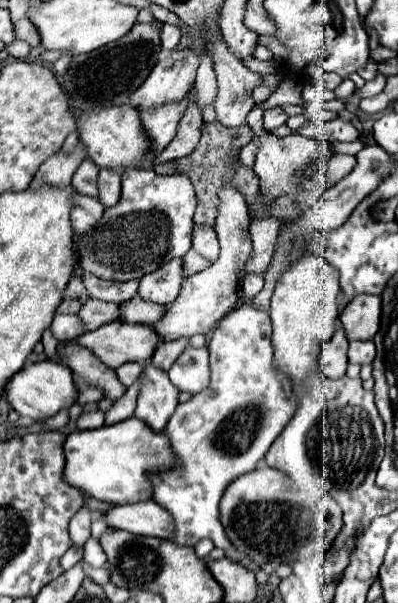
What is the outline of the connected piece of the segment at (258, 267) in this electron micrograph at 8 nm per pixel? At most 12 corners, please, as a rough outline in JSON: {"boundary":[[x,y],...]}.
{"boundary":[[253,219],[243,273],[265,275],[281,221]]}

